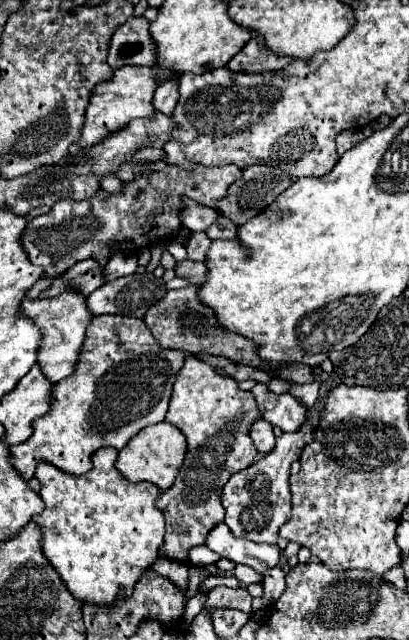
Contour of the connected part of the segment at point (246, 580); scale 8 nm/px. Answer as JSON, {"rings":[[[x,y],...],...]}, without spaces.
{"rings":[[[235,567],[235,577],[241,581],[243,587],[251,585],[251,583],[261,583],[261,573],[258,573],[251,567]]]}

